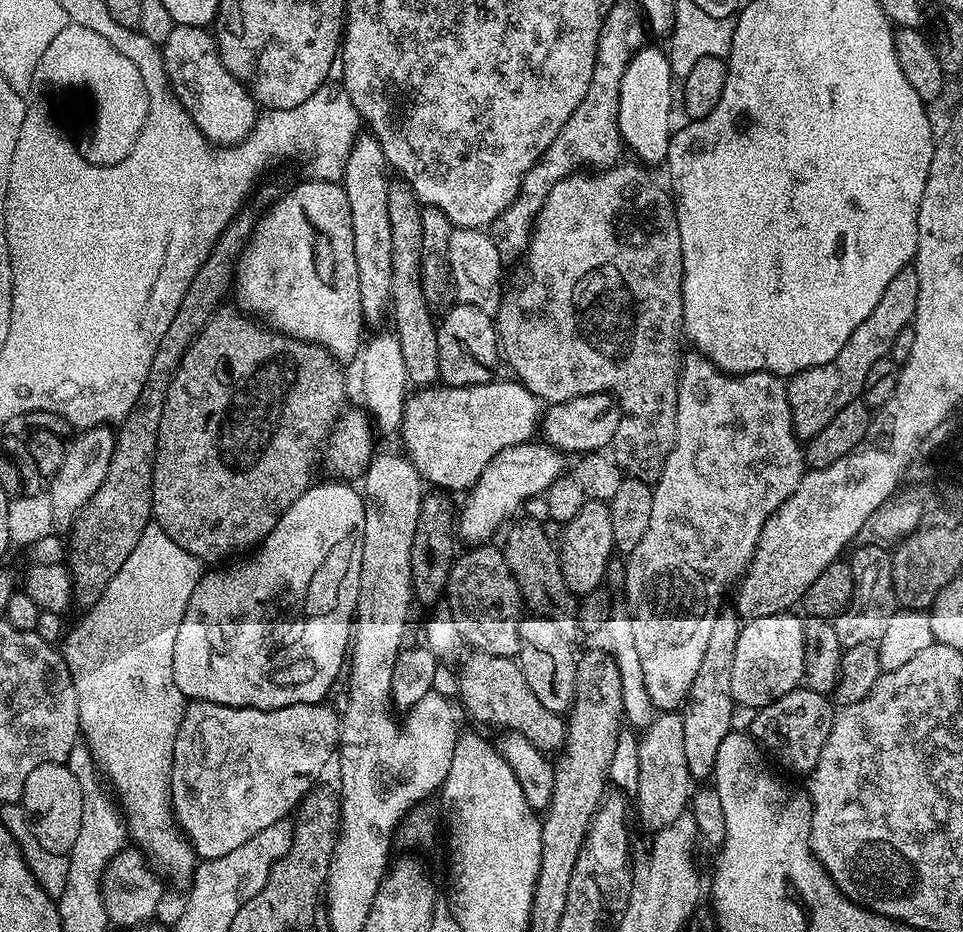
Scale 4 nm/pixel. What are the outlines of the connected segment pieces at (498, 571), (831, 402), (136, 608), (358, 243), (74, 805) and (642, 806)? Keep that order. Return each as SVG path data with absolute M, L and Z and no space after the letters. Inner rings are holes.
M497 545L471 547L468 553L453 561L444 602L450 606L461 641L469 643L471 649L495 657L515 657L519 653L517 626L522 619L522 597L517 580L510 574L503 551Z
M912 270L900 272L890 278L890 284L878 298L878 306L870 310L868 317L854 330L854 334L842 346L842 350L833 360L822 366L807 368L795 373L787 381L788 406L792 419L792 430L796 439L807 442L829 426L831 420L843 407L857 399L864 391L864 382L870 366L885 359L900 332L905 331L916 315L918 300L918 282Z
M148 523L138 538L138 544L130 550L126 562L122 562L118 574L114 574L106 586L102 598L83 613L84 617L65 638L62 647L64 661L74 682L74 694L78 698L83 747L87 748L103 779L112 783L111 791L114 796L116 791L115 799L131 843L144 853L151 867L165 881L173 880L181 890L191 885L198 857L172 811L174 742L186 707L186 697L182 690L178 690L178 682L174 682L174 638L178 638L178 626L201 575L201 561L182 550L182 546L170 539L159 524Z
M371 134L357 135L354 146L350 150L350 158L346 158L344 171L344 193L346 202L350 206L350 230L354 234L354 262L358 270L358 294L360 295L360 310L363 323L380 324L389 315L391 305L391 278L392 278L392 247L390 246L390 214L386 211L386 198L388 197L389 176L384 174L384 168L389 162L384 156L380 141Z
M43 763L26 776L23 783L23 798L20 803L27 817L28 829L36 840L37 848L51 854L67 855L73 844L81 839L81 787L63 763Z
M664 710L653 715L652 723L643 729L639 742L638 786L634 793L634 808L640 811L640 820L649 828L649 833L655 834L670 827L679 816L685 815L690 804L683 715L676 710Z

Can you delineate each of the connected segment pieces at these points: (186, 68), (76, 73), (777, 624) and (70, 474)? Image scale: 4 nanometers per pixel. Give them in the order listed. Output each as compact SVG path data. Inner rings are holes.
M177 24L170 30L170 38L166 38L162 51L164 69L168 75L168 82L172 85L172 93L189 112L190 118L198 126L198 130L202 130L206 139L216 144L236 144L237 141L244 140L256 124L258 105L252 99L251 92L234 78L234 74L230 74L230 70L226 70L216 49L213 33L207 27L195 28Z
M69 20L65 29L59 31L46 47L34 70L32 82L44 86L46 92L42 92L42 96L66 96L80 100L82 118L92 130L92 146L84 148L86 155L83 157L88 162L98 166L118 166L132 160L132 152L136 152L136 144L140 144L140 136L144 136L144 128L148 128L148 116L152 116L152 88L148 88L148 80L144 80L140 64L136 64L132 56L127 56L124 48L119 48L101 32Z
M779 612L741 623L738 647L734 649L734 666L730 669L730 690L737 705L762 709L801 687L804 679L804 620L792 615L796 614Z
M97 426L83 429L71 443L65 447L62 464L50 478L49 484L52 485L49 488L47 485L46 488L50 506L53 507L52 526L56 530L62 530L59 528L71 529L72 522L76 519L76 513L94 495L98 486L102 486L102 482L106 478L106 470L110 466L110 458L114 454L116 438L111 427Z

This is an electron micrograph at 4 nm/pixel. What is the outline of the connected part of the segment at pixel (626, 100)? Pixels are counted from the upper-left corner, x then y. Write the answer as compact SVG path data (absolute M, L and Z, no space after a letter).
M651 46L642 47L633 54L626 66L626 74L622 74L616 125L620 127L621 141L627 147L629 144L648 166L668 159L668 141L674 131L673 125L668 125L672 116L672 84L674 77L667 51L660 49L659 52Z

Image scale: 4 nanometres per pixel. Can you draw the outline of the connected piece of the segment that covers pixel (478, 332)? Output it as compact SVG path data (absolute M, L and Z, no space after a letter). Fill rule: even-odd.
M459 302L453 303L444 314L439 317L436 330L439 379L449 388L493 383L496 363L502 360L493 317L478 310L478 306Z

